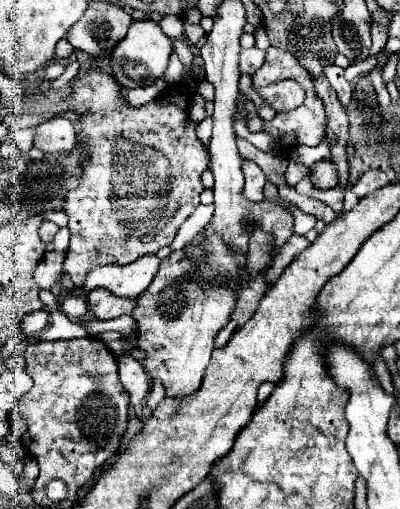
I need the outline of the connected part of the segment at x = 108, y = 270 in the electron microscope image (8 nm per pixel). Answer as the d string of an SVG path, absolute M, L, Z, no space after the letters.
M144 255L128 265L98 265L86 273L84 289L108 289L116 297L138 299L154 279L160 259L156 255Z

